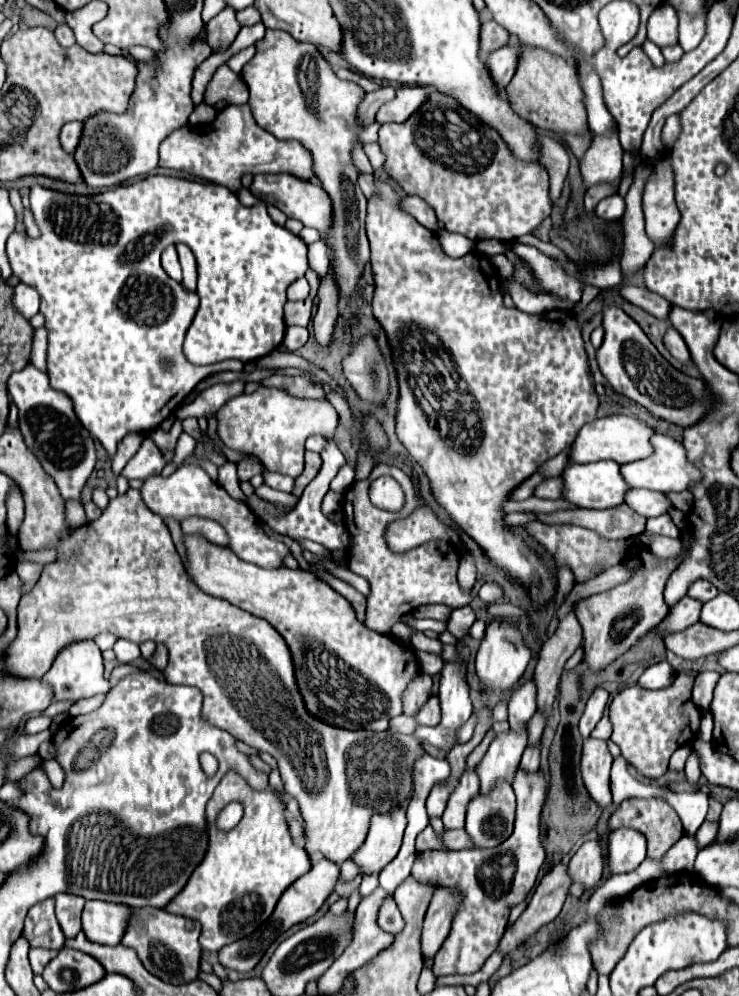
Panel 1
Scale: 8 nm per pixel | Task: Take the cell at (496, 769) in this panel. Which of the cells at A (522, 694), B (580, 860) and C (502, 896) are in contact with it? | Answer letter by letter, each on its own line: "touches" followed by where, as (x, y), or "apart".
A: touches (518, 729)
B: apart
C: touches (515, 773)

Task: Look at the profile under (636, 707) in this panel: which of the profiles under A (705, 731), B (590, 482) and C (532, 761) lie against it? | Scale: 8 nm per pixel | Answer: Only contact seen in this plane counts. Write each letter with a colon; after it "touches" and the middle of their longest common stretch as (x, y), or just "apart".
A: touches (698, 724)
B: apart
C: apart

